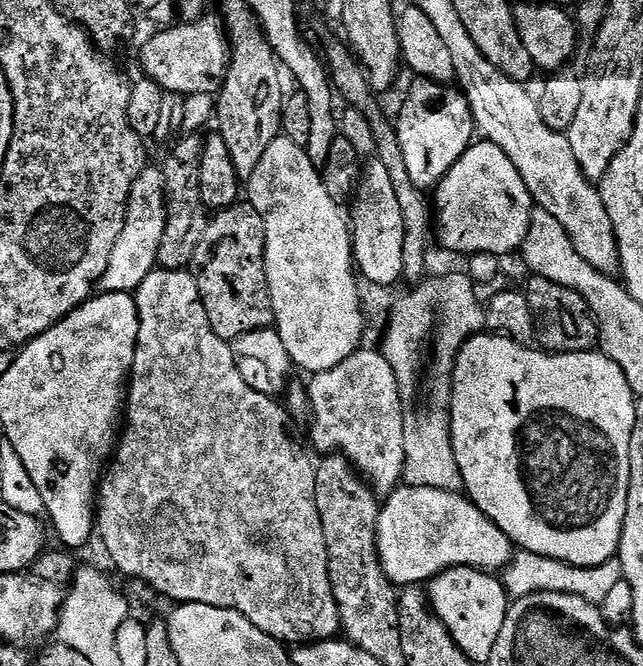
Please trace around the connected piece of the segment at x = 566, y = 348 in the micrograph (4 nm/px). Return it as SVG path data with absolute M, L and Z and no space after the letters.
M529 275L527 279L526 295L530 302L530 314L534 318L535 339L539 347L548 354L593 351L599 345L602 328L582 294L566 286L558 286L558 282L550 282L550 278Z

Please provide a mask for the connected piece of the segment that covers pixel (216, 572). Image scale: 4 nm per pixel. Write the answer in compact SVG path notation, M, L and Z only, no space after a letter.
M153 270L140 283L134 295L140 319L138 342L130 383L126 389L126 423L119 433L114 455L98 485L98 507L95 509L98 540L100 536L118 571L125 572L132 580L143 580L153 593L160 595L161 592L169 596L172 602L229 608L245 616L251 624L258 626L258 630L288 646L303 646L318 640L333 639L341 631L340 611L330 586L326 534L322 530L322 518L316 505L314 460L304 453L303 446L288 433L289 413L285 405L279 399L254 390L246 378L238 374L232 345L214 334L210 318L200 301L196 277L191 271Z

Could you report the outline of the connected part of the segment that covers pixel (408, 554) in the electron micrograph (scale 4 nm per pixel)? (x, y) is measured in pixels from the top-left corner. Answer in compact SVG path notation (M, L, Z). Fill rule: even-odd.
M398 486L385 500L376 517L376 552L385 578L394 586L423 585L448 568L503 570L514 559L512 539L467 495Z

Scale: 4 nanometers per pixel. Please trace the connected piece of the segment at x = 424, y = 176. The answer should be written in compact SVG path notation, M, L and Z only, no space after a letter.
M444 82L418 83L422 84L409 90L400 108L400 117L395 117L394 123L402 146L402 158L406 158L406 170L410 170L414 186L432 190L473 143L474 125L468 99L459 87Z

